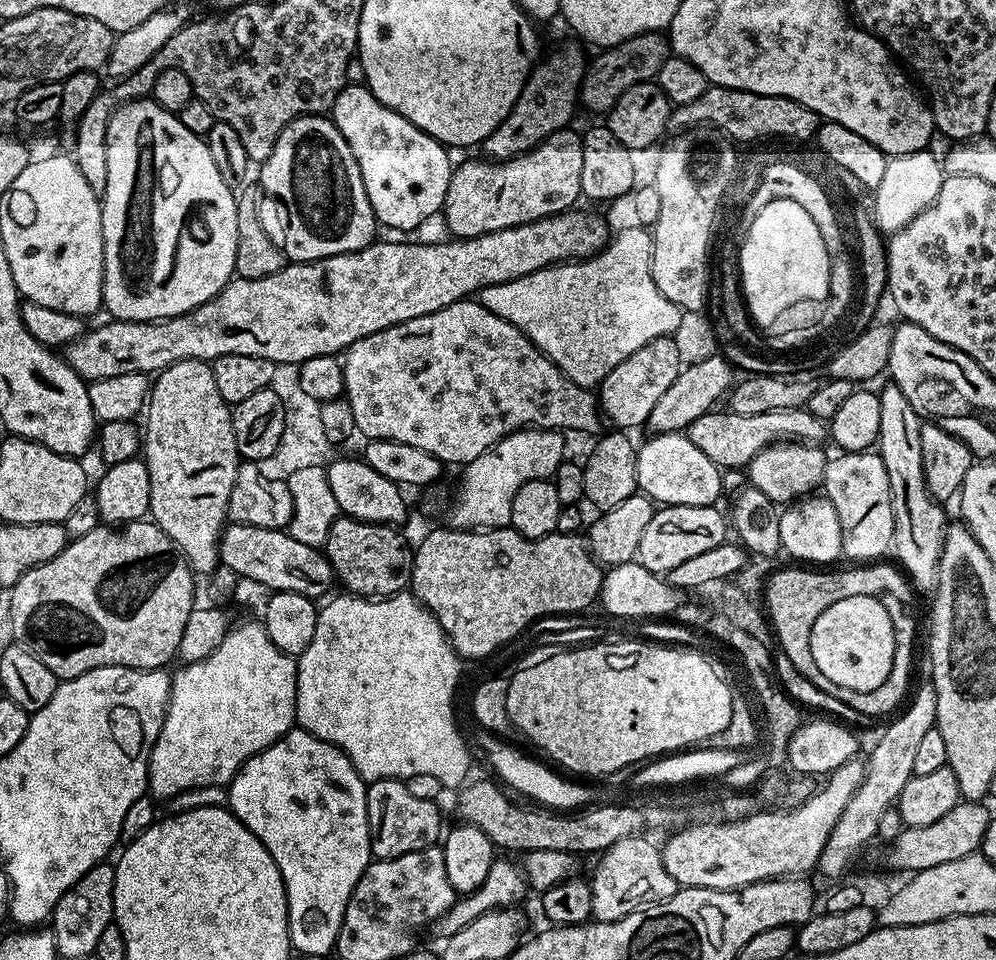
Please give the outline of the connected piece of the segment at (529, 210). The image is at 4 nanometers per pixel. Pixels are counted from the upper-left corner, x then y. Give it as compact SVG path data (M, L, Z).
M571 127L555 132L550 138L543 140L537 148L515 156L513 160L464 160L455 165L450 178L450 186L446 186L446 198L442 209L444 224L453 237L469 240L482 234L490 234L498 230L513 228L526 222L541 220L544 216L552 216L556 212L567 212L573 207L582 193L582 136Z

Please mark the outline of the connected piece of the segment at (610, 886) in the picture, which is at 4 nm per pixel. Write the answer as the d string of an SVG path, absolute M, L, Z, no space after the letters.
M637 834L614 842L608 851L599 857L600 865L590 876L592 886L592 914L599 922L614 922L626 918L640 908L661 904L678 890L676 879L666 870L664 854L659 843L647 840L647 835Z

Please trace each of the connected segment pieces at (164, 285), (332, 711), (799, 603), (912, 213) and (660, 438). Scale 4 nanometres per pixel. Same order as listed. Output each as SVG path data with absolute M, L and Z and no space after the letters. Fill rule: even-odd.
M150 98L132 100L123 104L110 118L110 126L106 130L106 163L110 171L106 178L106 190L100 201L102 214L102 238L104 239L104 302L103 311L113 320L129 320L130 322L150 322L174 318L178 314L186 314L217 296L229 280L233 279L236 270L236 255L238 254L238 210L236 209L237 193L218 174L218 166L214 166L214 158L210 158L208 141L203 136L190 134L186 126L182 126L179 115L162 110ZM199 204L212 204L212 237L199 236L192 225L192 211Z
M407 591L383 598L351 594L339 595L333 595L327 601L329 604L317 611L314 638L310 638L310 646L306 646L304 653L296 660L296 724L320 740L325 740L336 748L340 748L350 758L356 772L365 782L398 780L414 774L434 774L445 789L456 787L459 789L469 779L469 777L467 778L468 767L472 764L471 758L468 757L468 748L464 745L464 736L460 733L459 726L456 725L455 714L452 713L452 695L455 694L456 683L460 680L462 660L449 642L442 626L434 618L434 614Z
M785 566L773 572L767 580L766 602L768 600L768 606L766 604L766 616L770 621L774 639L776 638L777 642L780 643L780 648L784 651L785 658L818 691L825 692L828 696L833 696L838 703L845 704L846 707L853 708L854 711L861 712L864 716L889 715L888 717L891 717L905 703L906 697L909 695L908 683L912 680L914 658L909 656L908 648L900 648L900 653L894 654L894 662L892 663L888 680L882 682L882 686L878 686L878 690L855 692L845 688L836 688L834 682L830 682L830 678L826 678L826 674L822 674L822 670L818 670L818 666L814 662L814 654L810 654L810 630L814 626L814 622L818 622L818 614L822 614L822 610L826 610L827 593L828 583L826 578L821 576L815 567Z
M926 150L891 157L886 171L882 174L882 182L878 182L874 190L876 196L874 219L881 233L891 234L914 222L914 218L922 214L922 210L926 210L926 206L930 206L934 198L938 198L938 190L942 190L945 175L943 163L935 160Z
M667 432L652 434L649 440L636 449L636 465L638 466L637 489L643 495L660 506L677 504L678 506L715 505L716 499L722 495L720 487L721 469L716 467L684 432Z

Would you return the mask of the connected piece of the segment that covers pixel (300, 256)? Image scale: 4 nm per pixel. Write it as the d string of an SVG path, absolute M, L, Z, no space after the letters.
M319 115L297 116L295 120L291 120L286 130L278 134L278 142L274 142L274 150L270 150L270 158L266 158L259 168L259 187L282 204L285 214L288 215L288 221L284 224L282 247L289 261L321 260L334 254L362 250L377 239L378 221L370 206L370 198L366 198L362 170L358 170L358 162L346 138L342 138L342 134L331 119Z

